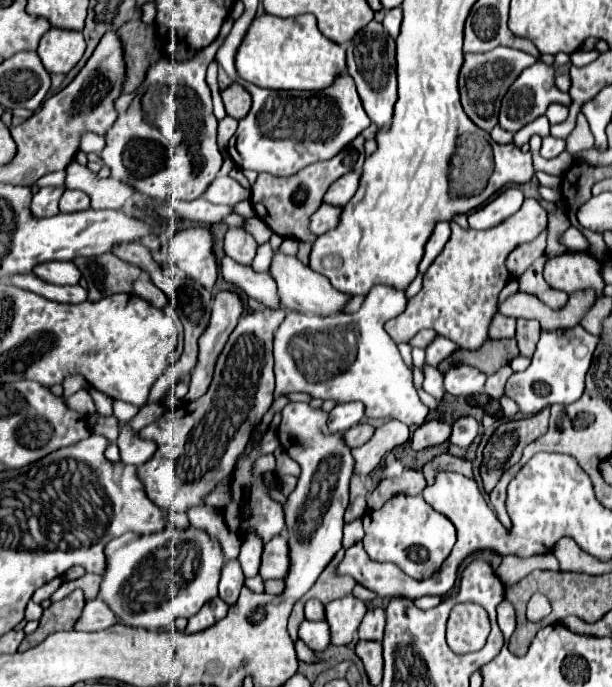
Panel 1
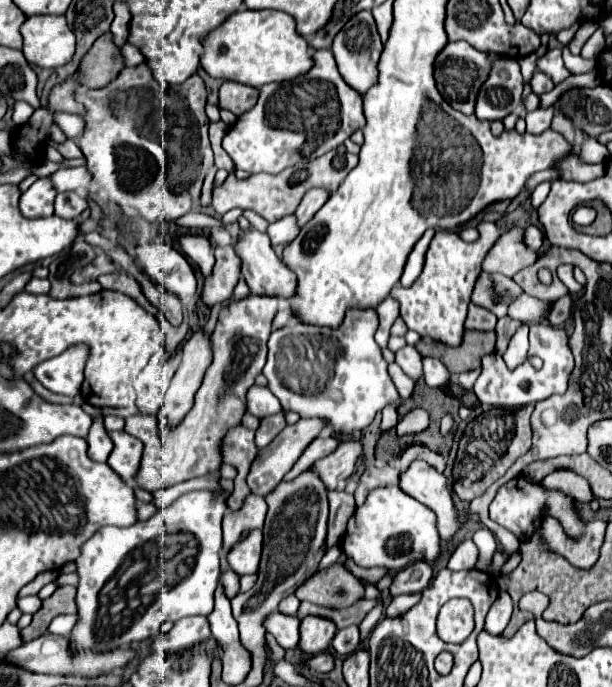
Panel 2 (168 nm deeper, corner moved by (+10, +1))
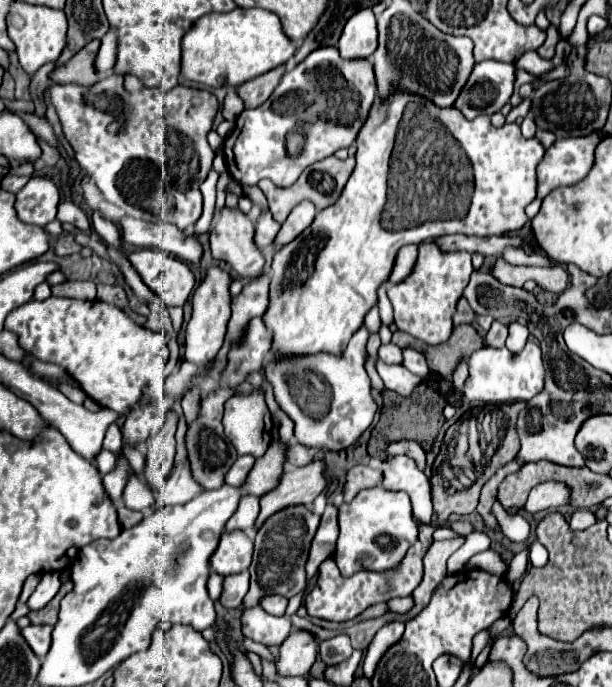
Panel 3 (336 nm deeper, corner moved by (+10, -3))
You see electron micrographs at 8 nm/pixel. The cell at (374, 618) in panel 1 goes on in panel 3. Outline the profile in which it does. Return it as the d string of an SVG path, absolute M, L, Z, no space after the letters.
M346 634L320 642L320 658L326 664L340 664L342 660L346 660L350 656L352 656L352 646L350 646L350 638Z

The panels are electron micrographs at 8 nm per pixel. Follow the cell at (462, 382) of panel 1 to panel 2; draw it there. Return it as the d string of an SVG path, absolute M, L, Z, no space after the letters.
M422 358L422 366L424 366L424 380L428 386L432 388L444 388L450 382L450 372L446 370L446 366L436 360L436 358Z

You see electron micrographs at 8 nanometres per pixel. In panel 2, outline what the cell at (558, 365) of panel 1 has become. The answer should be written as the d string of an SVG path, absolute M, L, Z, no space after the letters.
M532 324L530 326L530 350L528 358L540 358L542 368L534 368L530 360L522 362L514 370L510 370L502 356L492 352L482 358L482 372L474 382L474 394L482 404L498 406L498 408L522 408L526 404L534 404L546 400L552 394L564 394L568 388L568 376L574 368L574 358L568 348L568 336L560 328L552 328L546 324Z

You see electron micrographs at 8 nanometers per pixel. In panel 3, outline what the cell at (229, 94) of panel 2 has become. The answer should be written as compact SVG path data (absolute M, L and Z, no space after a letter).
M284 66L274 68L274 72L266 72L262 76L258 76L258 80L248 80L246 84L236 88L236 94L242 98L244 108L256 108L260 106L264 100L268 100L268 96L274 92L274 88L278 86L282 74L284 74Z

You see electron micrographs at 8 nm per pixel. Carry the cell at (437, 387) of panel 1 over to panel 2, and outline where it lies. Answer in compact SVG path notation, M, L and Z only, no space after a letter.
M404 346L404 348L400 348L394 356L396 356L396 364L398 364L412 380L418 380L418 378L422 376L422 356L416 352L416 348Z

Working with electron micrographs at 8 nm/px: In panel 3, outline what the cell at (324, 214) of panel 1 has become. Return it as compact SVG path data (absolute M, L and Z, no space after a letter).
M262 212L258 216L258 220L256 220L256 236L254 236L256 244L260 248L266 248L266 246L274 244L274 238L278 234L278 228L280 228L280 224L274 222L268 212Z

